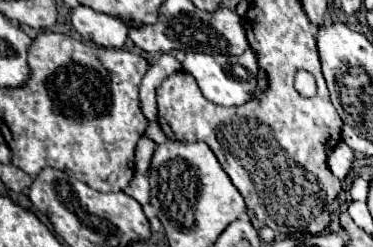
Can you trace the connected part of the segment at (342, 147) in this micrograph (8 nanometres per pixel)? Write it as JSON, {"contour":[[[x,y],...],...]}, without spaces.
{"contour":[[[339,141],[331,149],[331,157],[327,159],[327,163],[329,163],[335,177],[345,179],[347,173],[351,171],[351,167],[353,167],[353,149],[345,141]]]}

